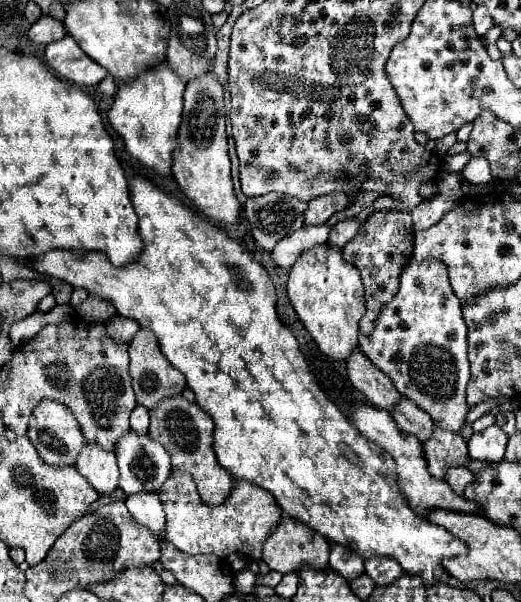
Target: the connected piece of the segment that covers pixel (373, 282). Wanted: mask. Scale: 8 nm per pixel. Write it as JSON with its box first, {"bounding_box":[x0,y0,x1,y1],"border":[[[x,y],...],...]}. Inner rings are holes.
{"bounding_box":[343,210,413,332],"border":[[[379,210],[373,212],[361,226],[359,234],[343,246],[343,258],[351,262],[359,272],[365,286],[365,300],[367,300],[367,312],[359,322],[361,332],[371,332],[375,318],[383,304],[387,304],[395,294],[399,286],[399,274],[401,268],[407,264],[409,256],[413,252],[413,226],[409,212],[397,212],[397,210]]]}

